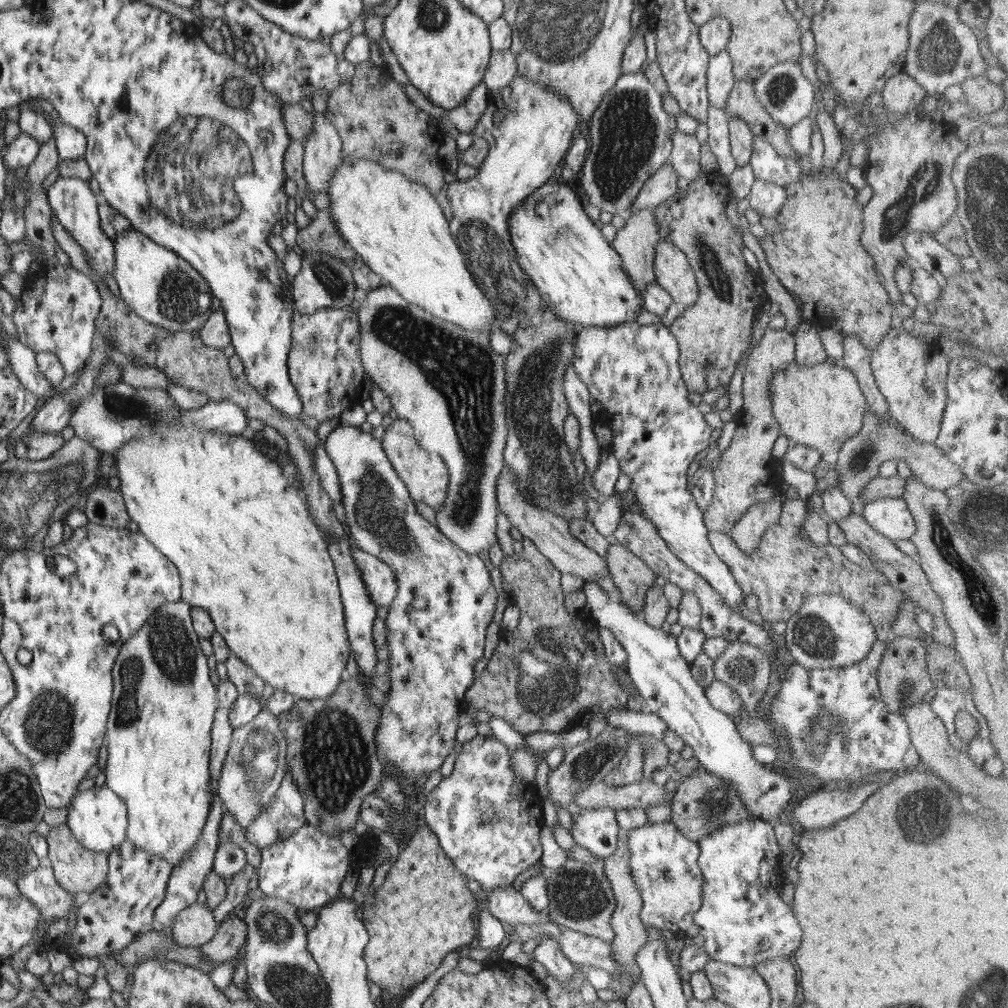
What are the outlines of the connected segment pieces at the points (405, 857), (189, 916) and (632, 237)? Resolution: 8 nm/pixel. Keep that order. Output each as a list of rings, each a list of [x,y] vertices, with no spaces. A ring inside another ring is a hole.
[[[428,826],[412,836],[408,847],[401,849],[396,863],[390,867],[383,885],[376,891],[376,899],[363,911],[362,922],[369,934],[368,944],[363,950],[363,960],[367,966],[368,981],[386,990],[390,997],[404,995],[409,988],[416,988],[432,975],[446,956],[469,945],[476,938],[476,916],[480,909],[481,897],[468,889],[468,877],[461,873],[445,855],[437,834]]]
[[[192,903],[190,907],[184,908],[175,916],[171,924],[171,937],[179,947],[201,947],[210,942],[210,939],[216,934],[220,924],[215,921],[213,910],[207,906],[207,903]]]
[[[643,208],[626,218],[625,226],[617,230],[616,236],[612,239],[612,248],[620,255],[622,268],[630,277],[634,289],[639,294],[646,291],[646,285],[652,285],[655,282],[653,262],[655,259],[655,246],[661,240],[659,226],[655,221],[652,208]]]

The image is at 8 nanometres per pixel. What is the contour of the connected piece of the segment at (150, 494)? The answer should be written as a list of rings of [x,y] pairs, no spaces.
[[[153,422],[153,424],[145,424],[143,428],[141,428],[141,432],[139,432],[139,436],[135,436],[132,440],[129,440],[125,446],[121,446],[117,452],[114,452],[115,464],[117,466],[118,478],[120,479],[120,494],[122,494],[122,498],[124,498],[124,504],[126,506],[126,512],[128,512],[128,516],[130,519],[134,521],[139,529],[139,532],[147,537],[147,540],[151,542],[151,544],[155,545],[155,548],[162,552],[164,556],[166,556],[172,564],[176,564],[176,568],[179,568],[180,576],[182,577],[182,600],[191,605],[192,607],[202,607],[206,610],[208,616],[212,620],[214,624],[215,630],[218,634],[223,636],[223,639],[227,642],[228,648],[231,648],[231,652],[234,653],[244,664],[247,664],[260,678],[263,678],[263,681],[266,684],[270,684],[275,689],[283,690],[284,692],[288,692],[293,694],[296,698],[301,699],[318,699],[318,698],[326,698],[330,696],[340,684],[342,680],[342,672],[344,672],[344,668],[346,668],[346,662],[348,662],[348,656],[350,656],[350,645],[349,638],[347,635],[347,631],[345,628],[345,615],[343,610],[343,604],[341,603],[341,592],[339,591],[339,582],[337,581],[335,567],[332,561],[332,557],[328,553],[327,542],[323,535],[319,532],[318,527],[309,516],[309,512],[307,509],[307,504],[301,492],[298,489],[294,489],[292,487],[292,482],[286,480],[282,474],[282,468],[271,459],[268,459],[265,455],[262,455],[260,451],[256,450],[254,444],[252,444],[252,440],[246,439],[240,435],[232,435],[232,434],[222,434],[221,432],[212,432],[211,430],[197,430],[195,426],[189,424],[189,426],[181,426],[179,422],[161,422],[161,424],[157,424],[157,422]]]

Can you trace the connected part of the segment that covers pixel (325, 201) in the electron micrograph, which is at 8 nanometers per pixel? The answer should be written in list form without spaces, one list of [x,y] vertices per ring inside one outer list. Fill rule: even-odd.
[[[306,183],[307,196],[315,205],[315,217],[308,223],[306,228],[298,228],[297,244],[307,251],[327,252],[344,262],[350,263],[358,256],[357,252],[350,246],[344,237],[337,231],[335,222],[331,217],[330,195],[311,192]]]

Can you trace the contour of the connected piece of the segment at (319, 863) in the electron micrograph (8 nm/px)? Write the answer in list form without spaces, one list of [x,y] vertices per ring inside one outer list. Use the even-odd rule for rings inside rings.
[[[304,824],[286,840],[269,844],[260,850],[261,863],[256,868],[259,887],[267,896],[281,898],[293,904],[301,913],[317,911],[341,897],[342,882],[352,870],[351,851],[339,837],[324,833],[314,825]]]

